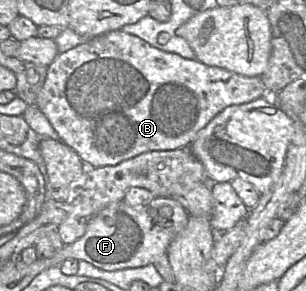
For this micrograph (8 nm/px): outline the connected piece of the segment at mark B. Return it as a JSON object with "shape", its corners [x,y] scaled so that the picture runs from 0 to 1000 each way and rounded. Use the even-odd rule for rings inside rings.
{"shape":[[[379,103],[281,134],[265,155],[219,179],[193,182],[157,230],[144,292],[114,361],[186,454],[193,481],[242,515],[288,577],[317,577],[379,567],[474,522],[621,509],[647,454],[739,368],[814,354],[869,326],[873,309],[853,265],[804,265],[719,230],[676,227],[644,203],[618,206],[569,182],[516,172],[448,124]]]}

